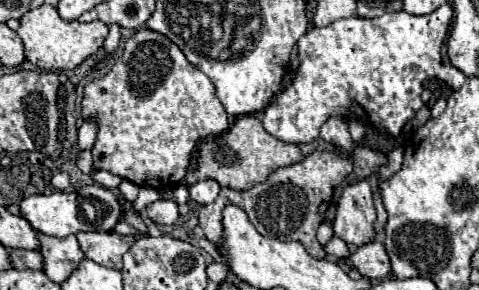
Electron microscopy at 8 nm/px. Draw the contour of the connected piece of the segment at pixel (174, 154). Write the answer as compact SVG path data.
M150 29L136 31L126 41L124 53L114 67L84 87L82 117L84 121L94 119L98 123L96 145L92 149L94 169L110 171L138 187L152 187L156 191L176 189L186 177L194 149L206 137L220 135L228 129L228 115L214 95L212 81L190 65L168 37Z

